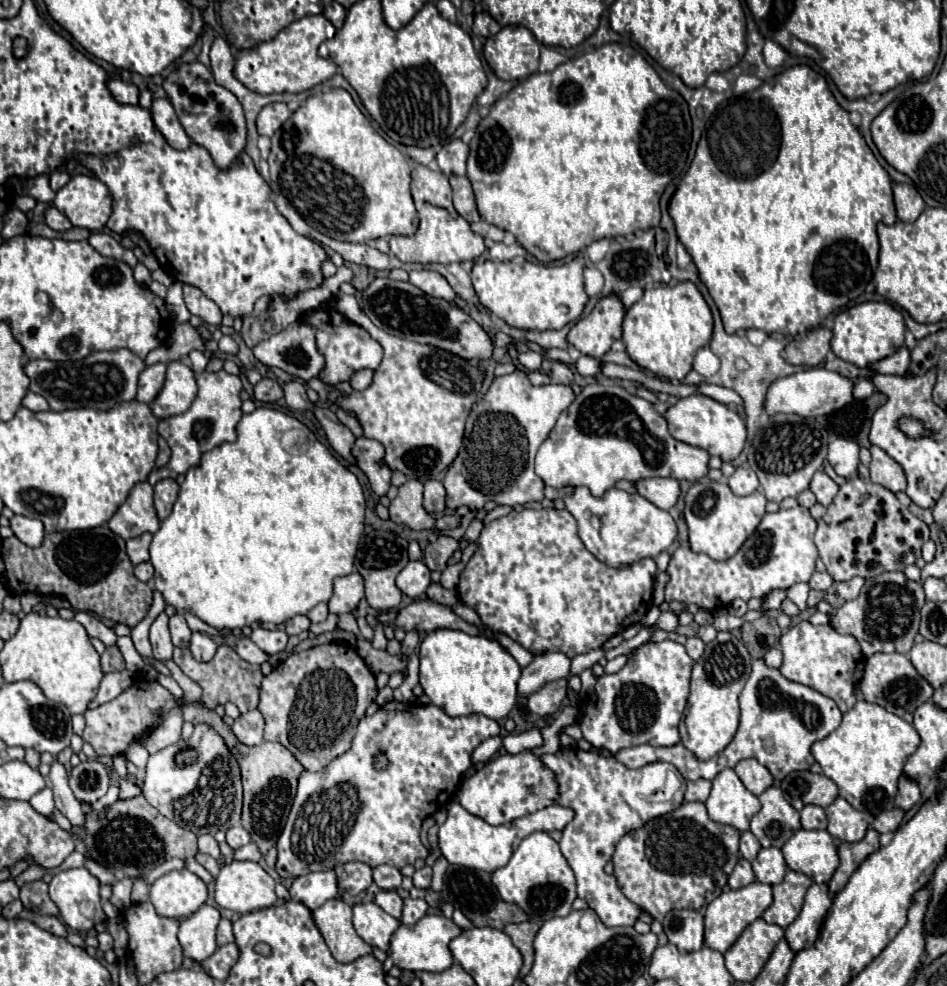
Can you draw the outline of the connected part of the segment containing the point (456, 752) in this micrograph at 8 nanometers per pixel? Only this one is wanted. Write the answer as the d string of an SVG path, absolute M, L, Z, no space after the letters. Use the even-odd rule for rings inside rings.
M392 700L384 704L374 716L364 716L356 728L352 748L332 760L328 768L320 772L302 772L298 780L296 800L292 802L292 812L288 814L286 826L278 838L278 862L276 872L280 878L298 878L310 870L330 870L346 862L364 862L368 866L390 864L402 868L414 864L416 858L426 858L428 850L420 840L422 820L432 814L438 806L444 806L452 800L462 774L470 768L470 754L476 744L484 742L490 736L496 736L498 722L482 714L452 718L442 708L428 704L404 704ZM384 750L390 766L386 770L374 770L372 758L376 752Z

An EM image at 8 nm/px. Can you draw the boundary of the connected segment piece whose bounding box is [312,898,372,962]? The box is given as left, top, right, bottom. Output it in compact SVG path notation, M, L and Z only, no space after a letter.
M334 898L322 904L312 912L314 922L324 936L332 956L338 962L354 962L360 956L372 952L372 946L366 944L352 926L352 908L342 900Z

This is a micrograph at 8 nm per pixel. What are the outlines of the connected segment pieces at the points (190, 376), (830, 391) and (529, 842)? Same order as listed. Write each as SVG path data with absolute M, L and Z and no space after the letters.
M178 360L170 362L166 370L166 382L150 404L150 410L158 420L186 412L196 398L196 390L196 378L190 366Z
M816 366L816 368L806 368L802 372L776 380L768 388L764 410L766 414L786 412L786 414L800 414L804 418L810 418L810 416L832 414L834 410L840 410L850 402L854 402L854 382L838 372L828 372Z
M532 832L522 840L510 862L492 872L492 884L498 888L500 898L508 904L520 906L532 922L546 922L554 916L566 916L576 900L576 880L568 866L558 842L548 832Z

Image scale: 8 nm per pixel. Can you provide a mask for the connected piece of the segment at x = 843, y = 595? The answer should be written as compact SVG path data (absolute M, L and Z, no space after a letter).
M856 576L852 580L846 580L846 582L836 582L836 594L840 600L852 600L860 594L864 586L864 578L862 576Z

